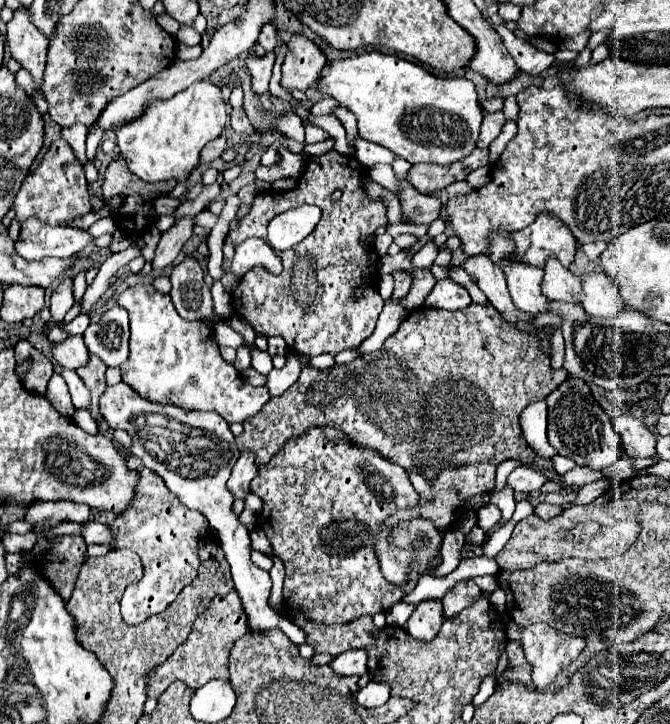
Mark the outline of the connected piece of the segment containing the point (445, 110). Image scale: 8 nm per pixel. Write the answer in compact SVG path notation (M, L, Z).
M376 50L330 62L328 74L322 72L318 78L318 90L356 116L360 138L380 144L412 164L452 164L468 156L476 146L484 116L470 80L438 78L418 64Z

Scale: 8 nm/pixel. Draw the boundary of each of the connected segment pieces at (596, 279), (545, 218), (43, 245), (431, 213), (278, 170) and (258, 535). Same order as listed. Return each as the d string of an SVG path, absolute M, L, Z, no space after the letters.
M588 272L582 276L582 306L592 316L612 316L624 308L616 282L604 272Z
M546 212L538 214L534 224L514 232L512 240L518 248L518 256L540 268L548 256L556 256L566 268L574 260L576 240L570 236L570 230L562 224L562 220Z
M32 216L20 224L20 238L14 242L14 250L26 260L40 260L46 256L70 258L90 242L92 236L86 230L50 226Z
M400 182L400 190L402 190L402 210L404 216L410 224L430 224L440 216L442 210L442 202L438 196L424 196L420 192L416 192L414 188L410 188L408 182Z
M280 150L282 160L270 168L266 166L258 166L256 168L256 178L264 180L264 182L274 182L280 178L288 178L288 176L300 176L304 172L304 154L290 154L288 150Z
M254 530L254 532L250 532L250 538L252 538L252 548L254 548L254 550L266 554L268 558L274 556L272 546L270 546L270 540L266 538L266 534L264 534L262 530Z

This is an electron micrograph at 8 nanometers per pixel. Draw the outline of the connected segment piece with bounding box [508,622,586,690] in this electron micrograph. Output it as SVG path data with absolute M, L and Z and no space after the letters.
M510 622L508 636L510 636L510 640L518 640L522 644L524 654L526 654L528 662L532 664L532 682L538 690L552 684L556 674L562 668L566 668L572 660L576 660L576 656L584 650L584 644L586 644L582 638L558 632L556 628L552 628L548 624L532 624L532 626L526 626L526 628L518 628L514 622Z

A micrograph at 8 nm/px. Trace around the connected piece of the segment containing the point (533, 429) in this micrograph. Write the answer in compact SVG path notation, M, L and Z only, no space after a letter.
M544 400L532 402L520 416L520 424L522 424L522 434L526 438L526 442L530 444L530 448L542 456L542 458L550 458L554 456L554 448L550 448L547 439L547 416L548 409Z

